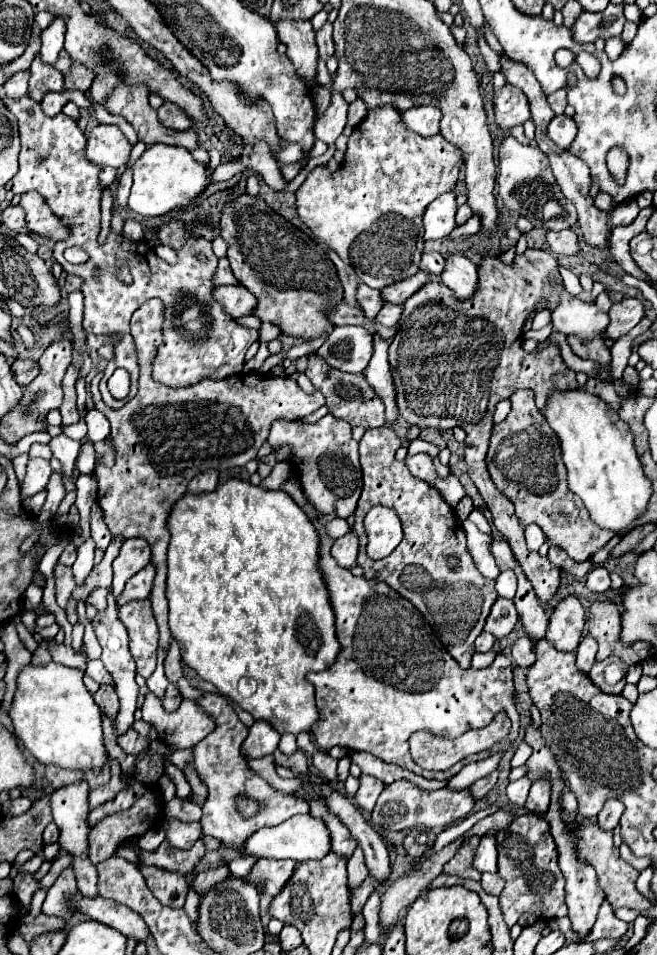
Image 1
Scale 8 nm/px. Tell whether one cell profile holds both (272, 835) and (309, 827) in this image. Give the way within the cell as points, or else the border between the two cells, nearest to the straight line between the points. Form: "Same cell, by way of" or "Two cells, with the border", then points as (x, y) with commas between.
Same cell, by way of (290, 834)

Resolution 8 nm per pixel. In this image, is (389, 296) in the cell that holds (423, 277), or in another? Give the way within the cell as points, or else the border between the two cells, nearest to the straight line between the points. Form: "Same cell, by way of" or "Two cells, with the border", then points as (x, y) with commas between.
Same cell, by way of (406, 287)

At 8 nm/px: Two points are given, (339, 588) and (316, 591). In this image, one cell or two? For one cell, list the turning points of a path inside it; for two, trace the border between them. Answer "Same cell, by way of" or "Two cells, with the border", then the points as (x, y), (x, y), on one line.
Two cells, with the border (340, 643), (336, 634), (336, 615), (330, 602), (330, 591), (326, 586), (324, 575), (319, 567), (320, 536)

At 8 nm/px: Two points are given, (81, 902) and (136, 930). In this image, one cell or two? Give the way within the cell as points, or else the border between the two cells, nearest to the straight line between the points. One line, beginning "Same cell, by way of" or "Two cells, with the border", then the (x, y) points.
Same cell, by way of (108, 916)

